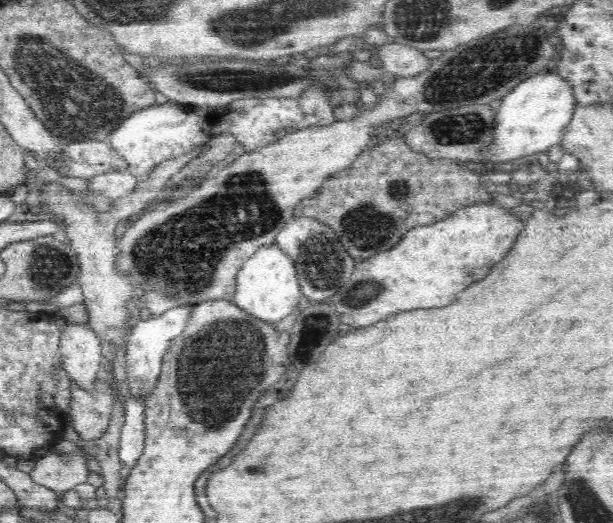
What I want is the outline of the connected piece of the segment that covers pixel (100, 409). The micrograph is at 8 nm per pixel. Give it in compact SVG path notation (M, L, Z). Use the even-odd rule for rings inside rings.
M95 379L93 391L85 391L71 383L71 411L68 419L82 440L103 438L111 423L113 390L107 381Z

